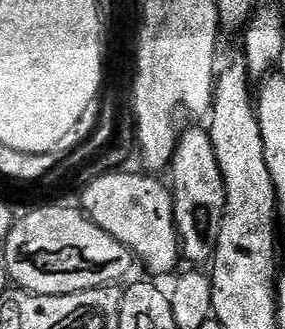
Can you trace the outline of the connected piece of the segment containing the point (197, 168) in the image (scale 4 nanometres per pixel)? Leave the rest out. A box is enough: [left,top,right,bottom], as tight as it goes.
[168,130,226,265]

